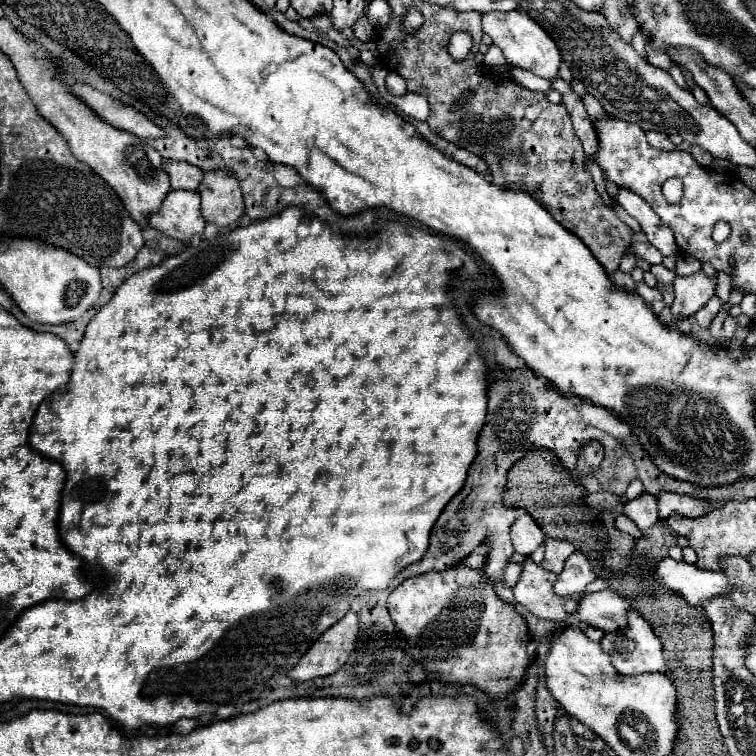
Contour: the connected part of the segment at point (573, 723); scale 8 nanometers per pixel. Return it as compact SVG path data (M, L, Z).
M570 719L570 727L572 727L572 731L574 731L574 735L578 735L578 737L584 737L584 739L594 739L596 735L584 725L584 723L580 723L578 719Z

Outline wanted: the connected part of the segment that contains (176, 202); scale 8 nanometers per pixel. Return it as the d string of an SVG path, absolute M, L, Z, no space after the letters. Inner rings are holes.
M170 191L160 211L150 217L150 227L178 241L202 235L206 221L200 213L200 195L196 191Z

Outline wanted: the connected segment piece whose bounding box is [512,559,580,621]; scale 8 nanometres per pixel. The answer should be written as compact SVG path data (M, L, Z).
M526 559L522 563L522 575L512 587L514 599L540 619L566 621L576 611L576 603L580 597L556 597L552 593L554 581L554 573L544 571L542 565L536 565L532 559Z

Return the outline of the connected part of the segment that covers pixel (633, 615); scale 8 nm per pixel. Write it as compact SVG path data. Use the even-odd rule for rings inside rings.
M628 609L628 627L604 633L600 647L624 675L656 671L656 635L634 609Z

